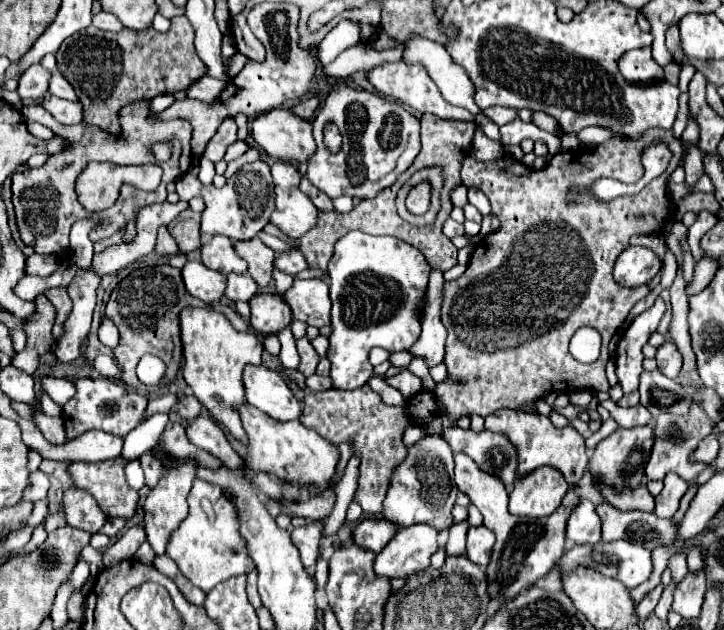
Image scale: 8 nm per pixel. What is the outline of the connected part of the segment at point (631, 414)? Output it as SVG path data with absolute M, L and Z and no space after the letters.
M608 399L608 401L602 401L600 403L604 409L610 411L610 417L618 423L618 427L622 429L632 429L632 427L642 427L642 425L648 425L652 423L652 415L642 407L620 407L616 401Z

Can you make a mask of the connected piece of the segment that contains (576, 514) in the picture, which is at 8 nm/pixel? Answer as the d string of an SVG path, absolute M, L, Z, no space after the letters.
M580 499L580 503L572 509L572 515L568 519L566 537L576 543L598 543L600 541L600 517L596 513L596 507L590 499Z

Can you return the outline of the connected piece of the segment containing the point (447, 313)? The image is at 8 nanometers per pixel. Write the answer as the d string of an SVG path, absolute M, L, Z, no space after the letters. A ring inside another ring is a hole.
M652 128L644 131L640 139L624 139L624 135L614 135L606 143L598 145L596 151L578 151L578 163L548 163L544 169L530 169L520 161L504 155L494 161L474 161L466 155L462 161L462 183L482 191L490 205L492 213L500 219L500 229L484 237L468 263L466 273L450 283L444 283L444 305L442 305L442 323L448 329L446 339L446 357L448 379L436 383L436 395L446 407L448 419L456 423L462 415L480 415L486 417L496 409L510 407L522 411L526 405L544 399L550 393L572 393L580 389L584 379L586 389L608 391L608 379L604 373L608 361L608 343L616 329L624 323L630 309L650 293L650 287L624 289L612 279L612 265L616 257L630 247L632 235L658 235L670 219L672 201L668 195L668 177L678 167L683 151L681 139L674 136L673 130ZM662 141L672 151L670 167L642 189L634 197L622 197L612 203L600 201L576 201L576 205L566 203L568 187L590 185L598 177L608 177L608 165L618 167L618 159L638 161L640 151L652 143ZM582 325L594 327L602 335L602 355L598 361L584 365L578 363L570 351L568 341L574 331Z

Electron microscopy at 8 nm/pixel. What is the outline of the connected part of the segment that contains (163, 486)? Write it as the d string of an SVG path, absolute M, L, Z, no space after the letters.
M182 461L178 469L168 469L166 475L158 481L158 485L150 491L150 495L144 503L144 527L146 527L148 541L150 541L156 555L166 553L168 539L170 539L172 531L176 531L180 521L184 521L188 515L186 497L188 497L188 491L192 487L192 481L194 481L194 469L196 469L194 461Z

